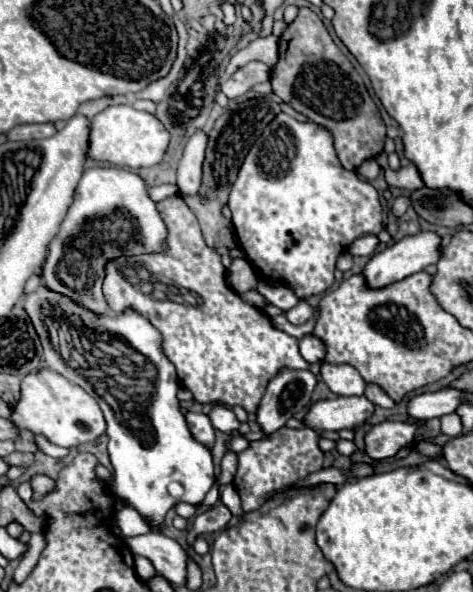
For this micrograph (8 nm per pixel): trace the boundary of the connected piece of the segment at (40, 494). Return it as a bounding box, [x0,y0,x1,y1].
[29,474,55,500]

